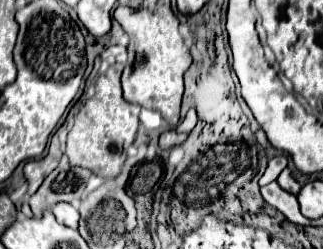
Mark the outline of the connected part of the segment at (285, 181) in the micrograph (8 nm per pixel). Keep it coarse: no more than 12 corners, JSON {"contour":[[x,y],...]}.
{"contour":[[289,169],[277,177],[281,189],[297,195],[301,185],[291,177]]}

